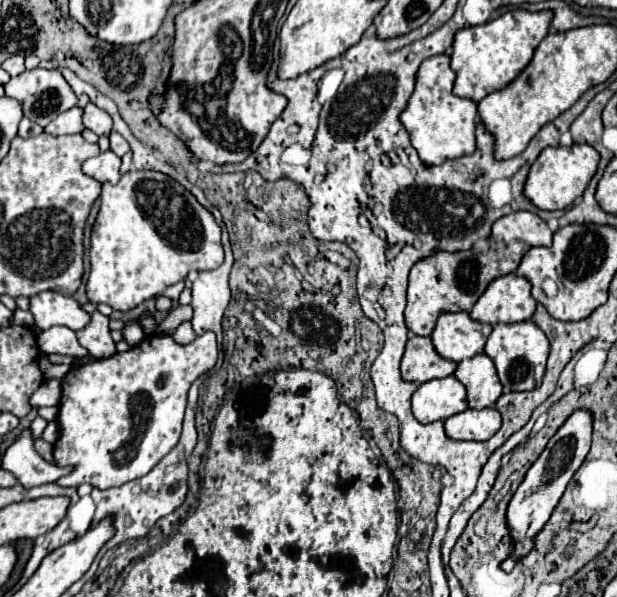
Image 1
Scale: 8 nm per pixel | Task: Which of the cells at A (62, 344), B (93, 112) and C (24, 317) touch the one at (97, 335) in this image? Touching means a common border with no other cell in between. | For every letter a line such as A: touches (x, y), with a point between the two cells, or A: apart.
A: touches (80, 343)
B: apart
C: apart

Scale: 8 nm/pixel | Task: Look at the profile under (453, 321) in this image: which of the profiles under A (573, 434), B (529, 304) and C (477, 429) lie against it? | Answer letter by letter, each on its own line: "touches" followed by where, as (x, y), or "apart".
A: apart
B: touches (479, 321)
C: apart

